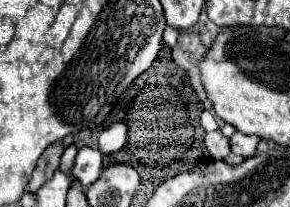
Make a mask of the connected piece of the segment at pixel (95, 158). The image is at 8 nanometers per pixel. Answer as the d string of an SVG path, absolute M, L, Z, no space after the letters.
M81 147L75 159L73 175L69 179L79 179L83 187L89 187L99 179L101 171L103 171L103 155L97 149Z

